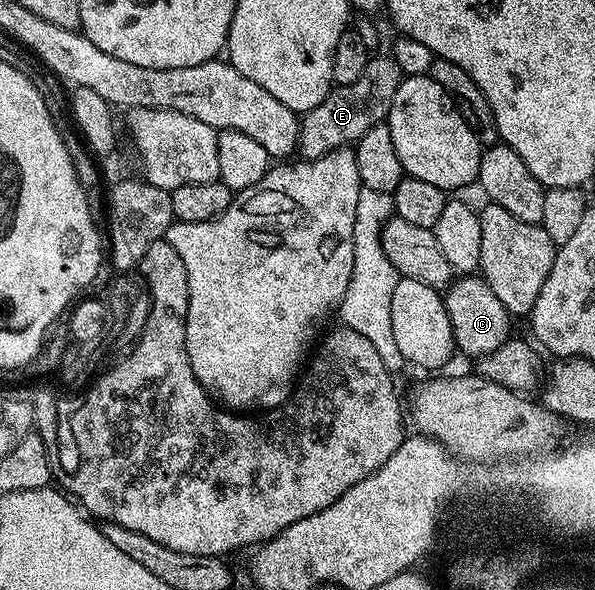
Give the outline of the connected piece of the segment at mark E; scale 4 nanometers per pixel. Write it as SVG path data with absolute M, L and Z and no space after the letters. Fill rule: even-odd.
M390 56L384 58L368 57L365 72L353 80L353 84L335 86L317 108L302 115L299 124L298 153L304 159L320 158L334 150L342 150L358 142L369 128L386 122L393 108L393 96L397 96L397 88L403 83L405 75Z

